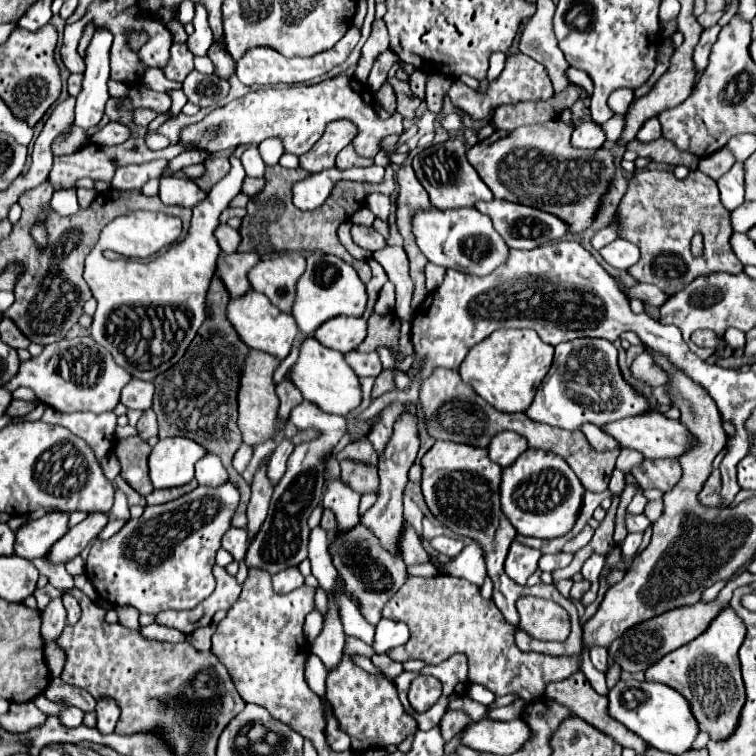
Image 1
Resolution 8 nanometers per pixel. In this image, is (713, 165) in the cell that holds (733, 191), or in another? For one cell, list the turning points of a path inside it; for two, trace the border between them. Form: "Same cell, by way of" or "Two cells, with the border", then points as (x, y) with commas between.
Two cells, with the border (717, 181), (722, 176), (724, 176), (724, 174), (727, 174), (737, 161)

